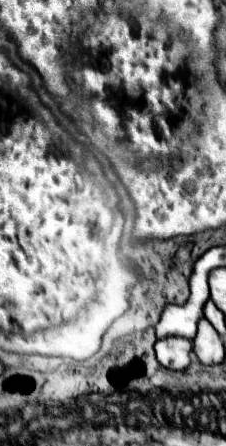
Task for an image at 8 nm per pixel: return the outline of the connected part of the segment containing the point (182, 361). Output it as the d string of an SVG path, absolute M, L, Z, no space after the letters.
M165 337L155 343L157 359L167 369L187 369L189 365L189 353L193 349L193 343L183 337Z

